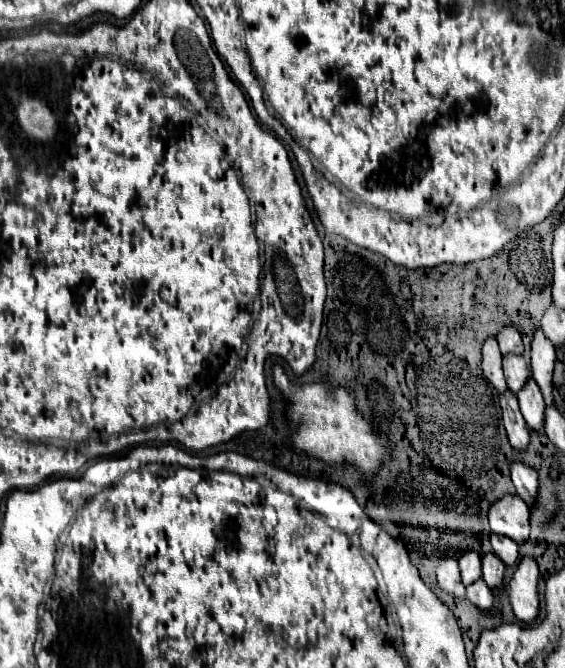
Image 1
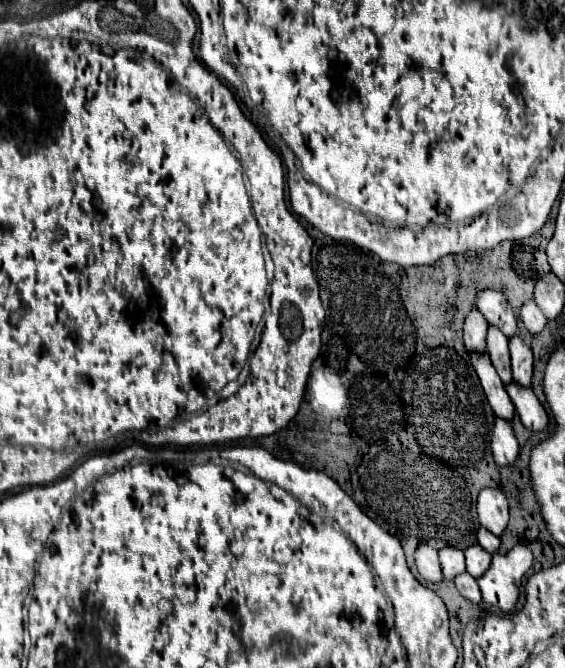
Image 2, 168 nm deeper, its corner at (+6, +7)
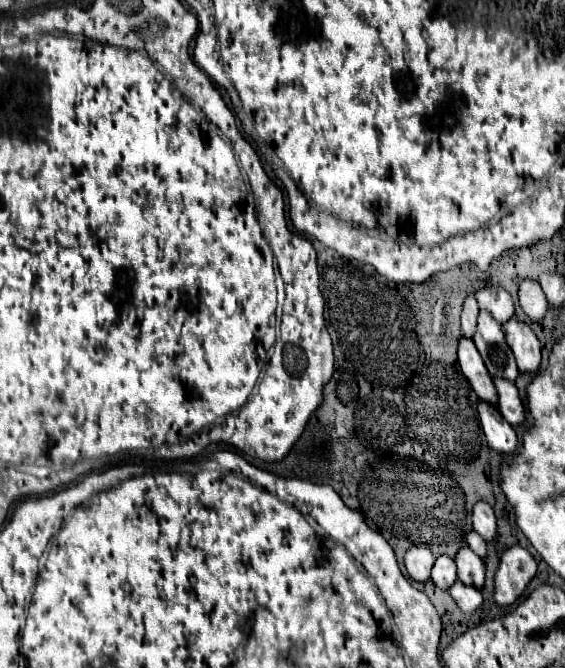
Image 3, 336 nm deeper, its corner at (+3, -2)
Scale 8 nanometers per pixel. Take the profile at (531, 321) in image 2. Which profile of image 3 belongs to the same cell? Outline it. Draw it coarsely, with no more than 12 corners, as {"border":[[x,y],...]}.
{"border":[[535,279],[519,285],[519,303],[541,321],[549,303]]}

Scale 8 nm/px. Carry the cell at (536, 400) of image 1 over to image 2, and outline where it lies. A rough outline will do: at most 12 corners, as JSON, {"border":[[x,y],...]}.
{"border":[[518,336],[510,340],[514,382],[532,386],[532,350]]}

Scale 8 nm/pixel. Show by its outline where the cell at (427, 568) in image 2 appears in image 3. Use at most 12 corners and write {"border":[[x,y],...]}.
{"border":[[413,545],[405,569],[417,583],[429,581],[435,557],[429,547]]}

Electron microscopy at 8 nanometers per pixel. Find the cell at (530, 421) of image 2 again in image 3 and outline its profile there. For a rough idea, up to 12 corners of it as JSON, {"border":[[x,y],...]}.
{"border":[[493,377],[499,413],[517,427],[525,407],[517,387]]}

